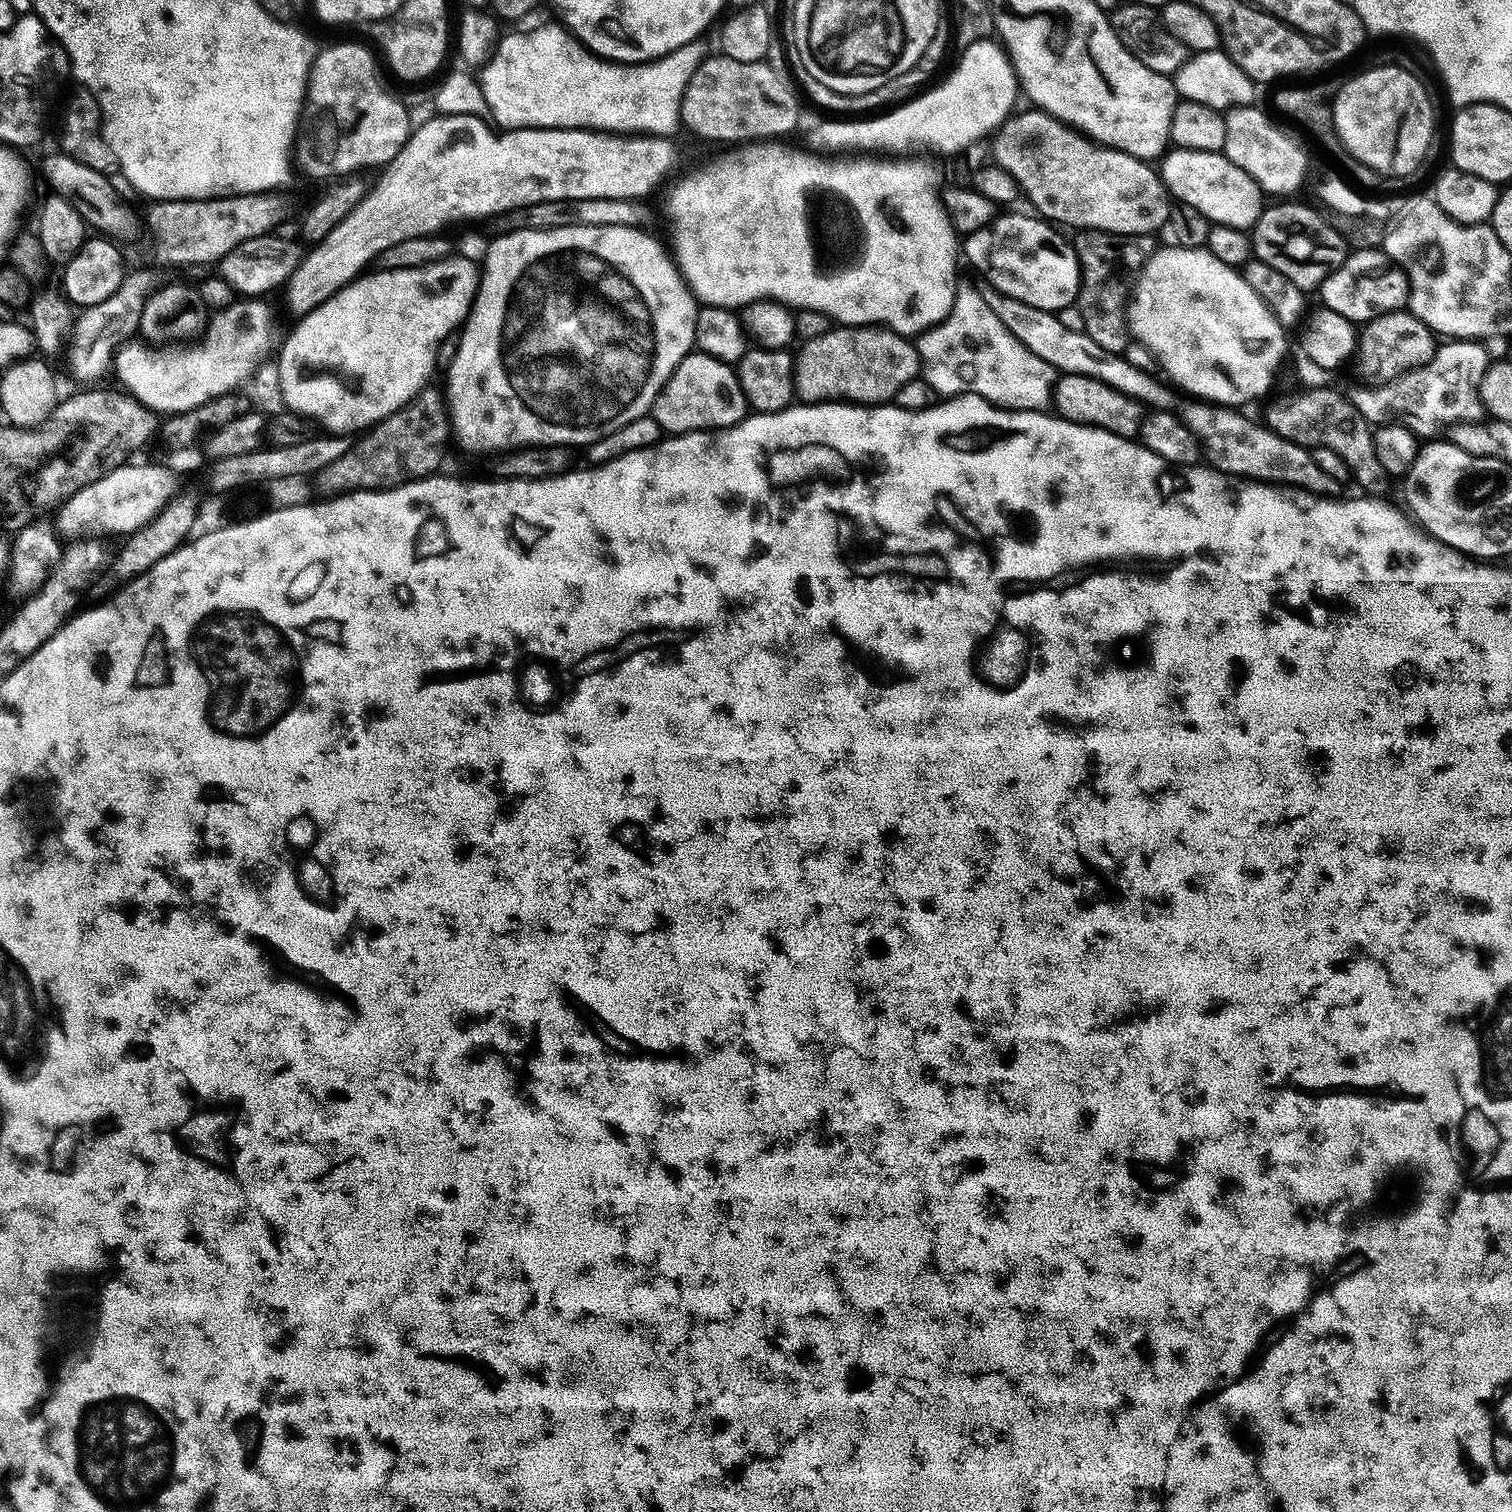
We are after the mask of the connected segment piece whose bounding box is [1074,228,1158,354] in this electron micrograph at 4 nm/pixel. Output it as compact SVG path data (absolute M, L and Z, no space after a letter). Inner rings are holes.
M1093 228L1077 231L1075 236L1077 241L1075 240L1074 247L1076 249L1076 257L1080 263L1080 292L1076 296L1075 305L1082 310L1083 332L1090 338L1094 338L1094 342L1098 342L1098 346L1102 346L1102 350L1123 354L1130 342L1125 297L1112 296L1109 298L1108 320L1092 320L1092 312L1100 312L1104 308L1104 292L1100 289L1099 276L1105 272L1108 275L1109 286L1112 288L1118 287L1124 280L1123 274L1120 273L1120 267L1133 268L1133 270L1143 268L1145 262L1156 251L1158 247L1157 241L1152 236L1115 237L1111 232L1103 232ZM1099 240L1104 243L1105 264L1100 260L1096 260L1096 248L1092 245L1098 243Z

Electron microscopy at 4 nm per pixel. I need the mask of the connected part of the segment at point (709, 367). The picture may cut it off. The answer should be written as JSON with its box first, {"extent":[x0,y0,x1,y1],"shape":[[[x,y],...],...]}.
{"extent":[650,350,748,434],"shape":[[[693,350],[678,362],[674,374],[670,374],[654,398],[650,415],[658,422],[661,433],[683,434],[729,428],[744,419],[748,411],[735,367],[718,358],[710,358],[705,352]]]}

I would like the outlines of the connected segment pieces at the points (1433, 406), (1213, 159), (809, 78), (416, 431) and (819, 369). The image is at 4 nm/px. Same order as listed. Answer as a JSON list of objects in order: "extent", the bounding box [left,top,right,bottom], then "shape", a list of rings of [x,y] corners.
[{"extent":[1350,338,1490,438],"shape":[[[1472,338],[1441,343],[1436,349],[1436,357],[1429,364],[1405,372],[1388,384],[1356,386],[1360,388],[1350,392],[1351,402],[1369,424],[1401,424],[1418,438],[1435,437],[1440,427],[1441,431],[1459,420],[1479,421],[1485,415],[1480,403],[1480,383],[1490,363],[1487,350],[1480,344],[1483,343]]]},{"extent":[1158,147,1266,230],"shape":[[[1173,147],[1159,161],[1158,171],[1173,201],[1194,206],[1194,210],[1201,212],[1212,224],[1248,230],[1266,207],[1265,193],[1260,191],[1254,178],[1250,178],[1246,170],[1234,166],[1234,162],[1219,152]]]},{"extent":[788,22,950,114],"shape":[[[941,22],[934,30],[934,38],[930,38],[930,46],[926,46],[922,58],[918,58],[918,62],[914,62],[914,66],[910,66],[910,70],[906,70],[906,74],[898,74],[898,78],[890,78],[890,82],[878,86],[878,90],[866,90],[866,94],[838,94],[838,90],[830,90],[830,86],[822,86],[822,82],[818,82],[818,78],[814,78],[814,74],[810,74],[810,70],[806,70],[806,65],[802,62],[802,54],[798,54],[798,50],[794,46],[788,48],[788,60],[792,63],[792,72],[796,75],[797,82],[804,87],[805,94],[814,103],[829,108],[832,111],[829,113],[832,114],[868,114],[873,110],[883,109],[885,106],[895,106],[909,99],[917,90],[923,89],[933,79],[931,76],[935,74],[936,67],[943,62],[948,40],[950,44],[950,28],[947,28],[947,23]]]},{"extent":[314,386,450,498],"shape":[[[426,386],[405,408],[373,424],[342,454],[314,477],[316,488],[324,498],[343,496],[346,492],[371,492],[397,488],[410,480],[418,480],[441,471],[444,447],[450,444],[450,425],[446,400],[433,386]]]},{"extent":[792,326,922,406],"shape":[[[833,326],[822,338],[805,340],[799,347],[792,383],[795,395],[806,404],[851,402],[879,406],[895,401],[898,390],[922,372],[915,343],[883,326]]]}]

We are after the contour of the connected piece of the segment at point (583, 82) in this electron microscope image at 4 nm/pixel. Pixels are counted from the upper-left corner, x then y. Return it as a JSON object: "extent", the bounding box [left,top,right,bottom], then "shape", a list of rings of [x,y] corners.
{"extent":[478,22,706,138],"shape":[[[551,22],[530,33],[509,31],[497,43],[491,60],[479,69],[478,79],[495,123],[504,130],[587,128],[593,132],[672,138],[676,128],[681,127],[680,107],[686,86],[690,78],[694,78],[694,70],[698,70],[700,63],[706,59],[704,43],[703,39],[691,40],[678,50],[657,60],[648,60],[645,64],[619,64],[616,60],[603,60],[601,56],[595,56],[563,23]]]}

